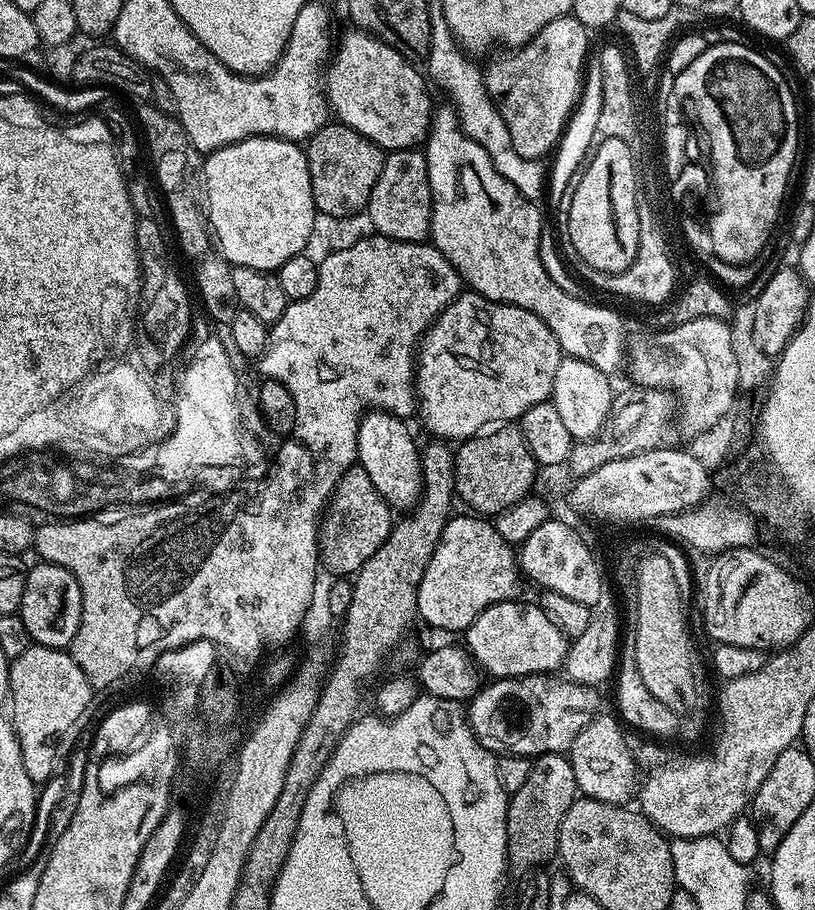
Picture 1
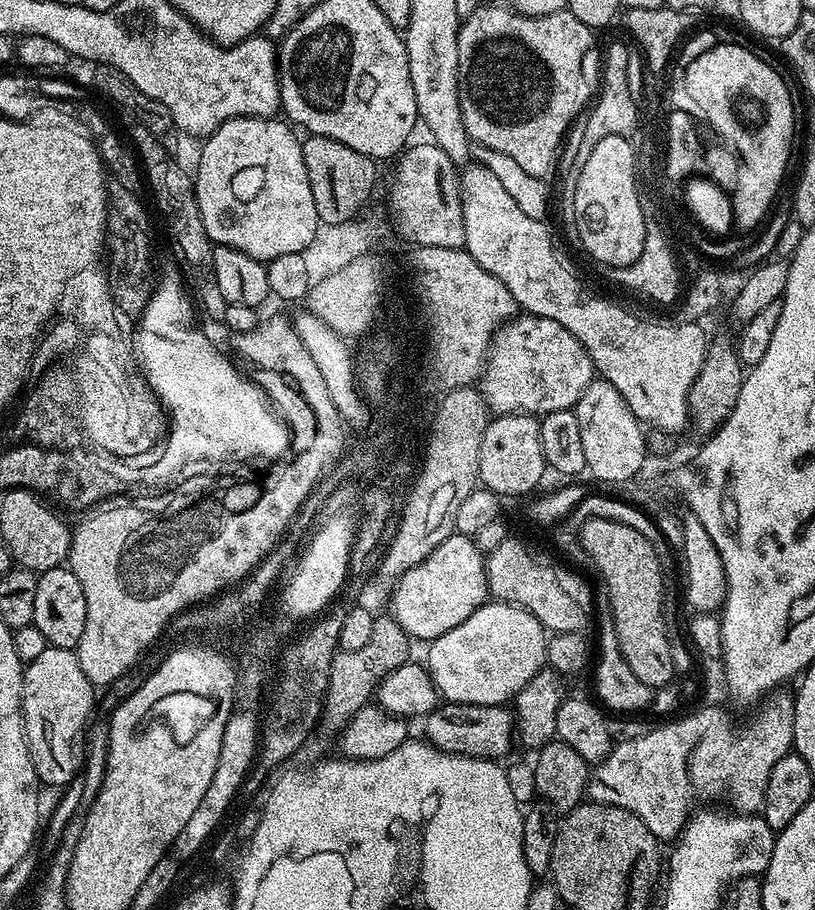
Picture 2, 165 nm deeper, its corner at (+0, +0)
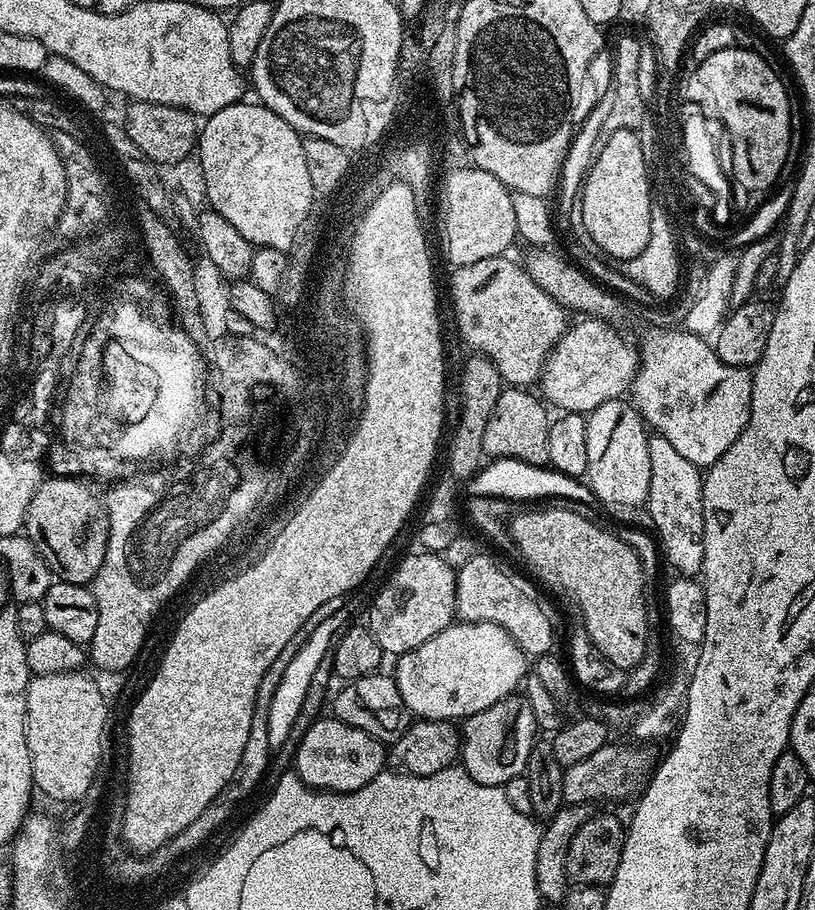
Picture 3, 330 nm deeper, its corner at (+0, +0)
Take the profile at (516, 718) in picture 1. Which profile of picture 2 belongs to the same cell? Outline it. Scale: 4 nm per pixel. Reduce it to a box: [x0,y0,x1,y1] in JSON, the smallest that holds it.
[423,703,514,758]

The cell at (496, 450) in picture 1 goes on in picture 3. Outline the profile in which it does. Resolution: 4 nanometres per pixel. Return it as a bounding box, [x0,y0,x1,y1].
[482,386,550,465]

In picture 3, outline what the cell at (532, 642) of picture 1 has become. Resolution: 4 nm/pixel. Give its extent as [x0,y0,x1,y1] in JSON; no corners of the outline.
[395,622,530,722]

